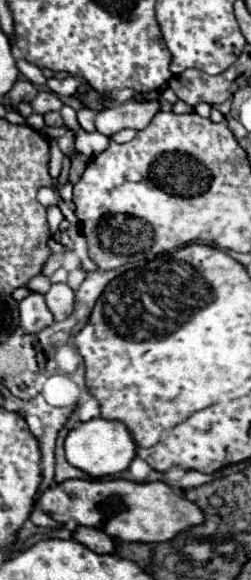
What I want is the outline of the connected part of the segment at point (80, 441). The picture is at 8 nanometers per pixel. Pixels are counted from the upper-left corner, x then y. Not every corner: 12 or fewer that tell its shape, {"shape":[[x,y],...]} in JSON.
{"shape":[[91,419],[65,437],[65,459],[89,477],[129,467],[135,443],[119,421]]}

